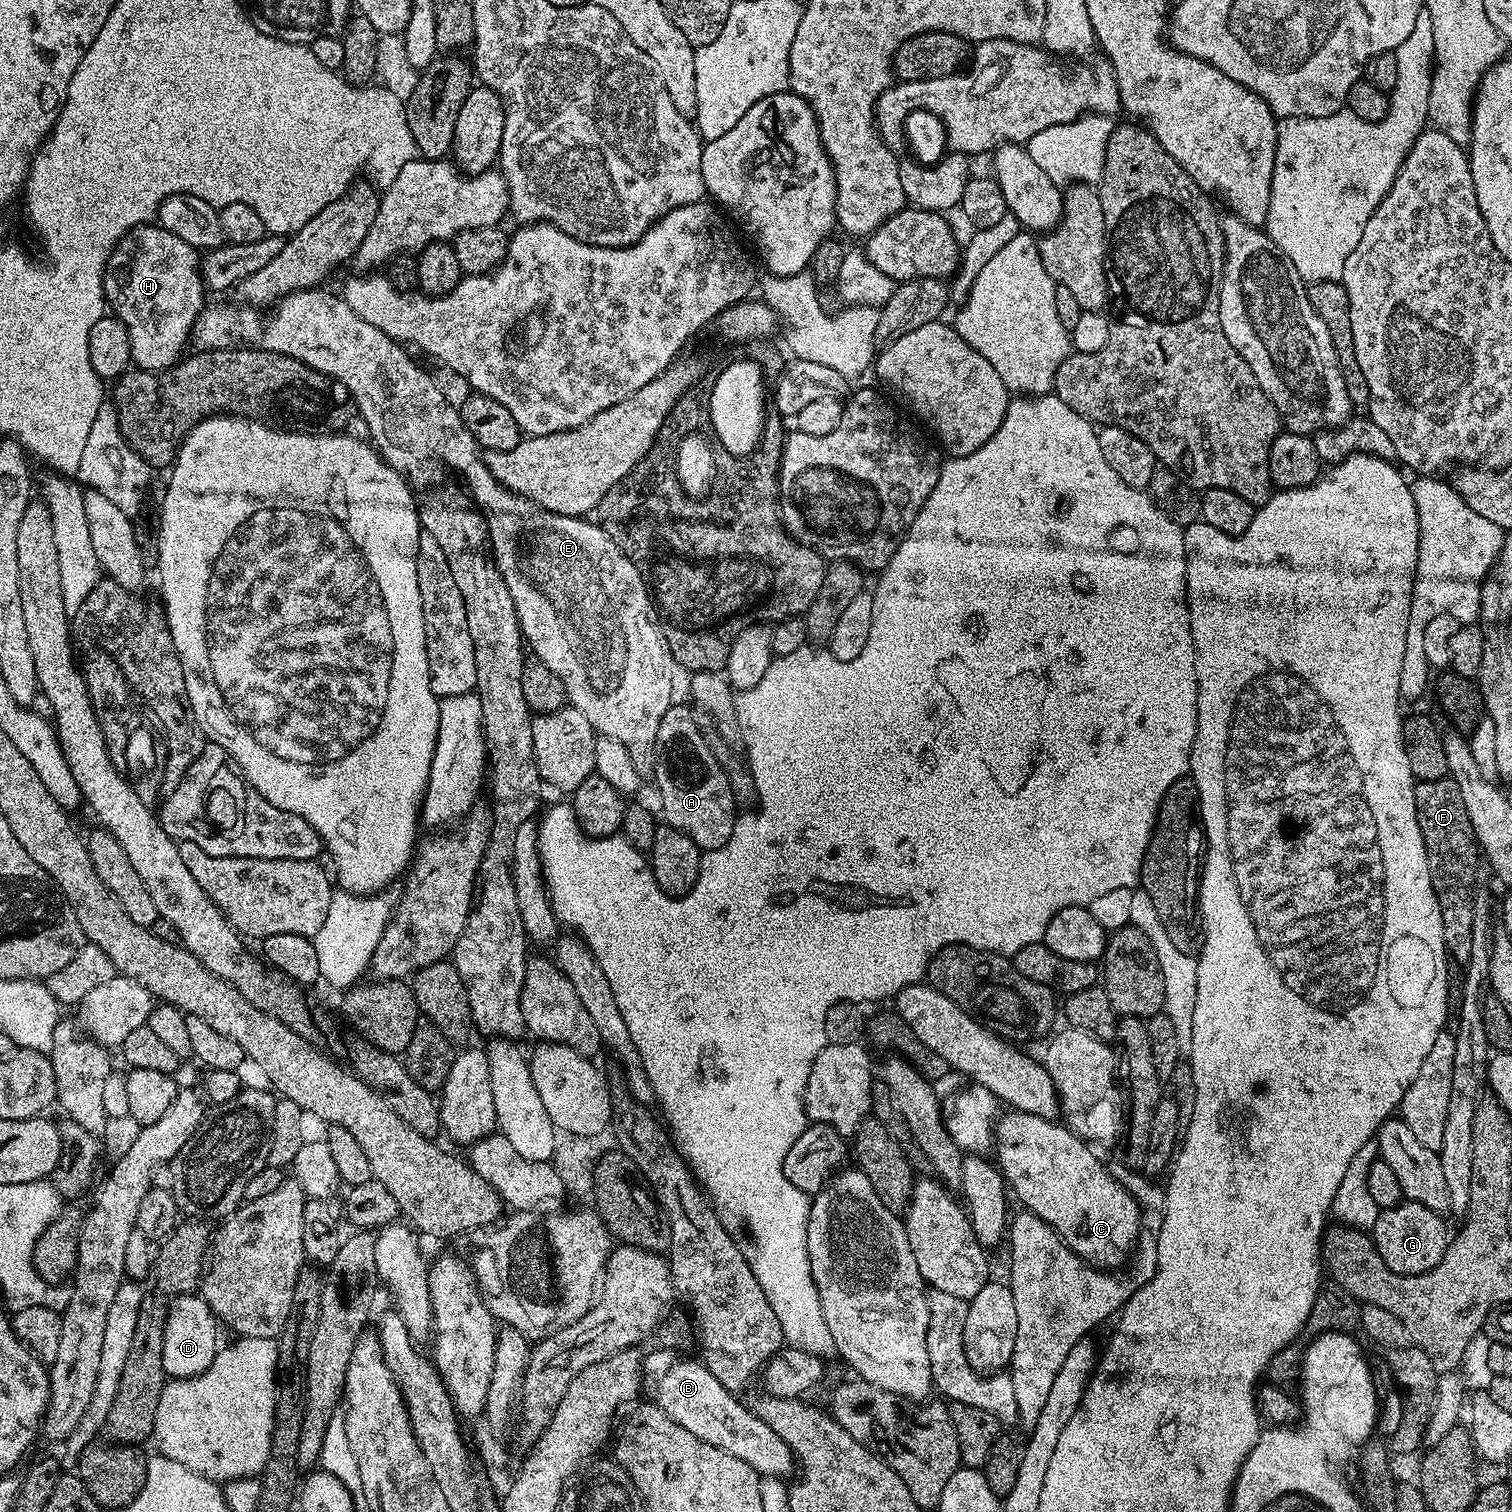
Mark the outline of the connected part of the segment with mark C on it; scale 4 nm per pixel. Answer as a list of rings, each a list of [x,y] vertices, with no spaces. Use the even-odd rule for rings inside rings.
[[[1015,1110],[1005,1113],[994,1124],[994,1160],[1004,1175],[1011,1195],[1015,1199],[1017,1196],[1027,1211],[1049,1224],[1068,1249],[1078,1253],[1093,1268],[1123,1269],[1129,1263],[1134,1245],[1140,1238],[1140,1203],[1113,1178],[1106,1164],[1104,1168],[1103,1162],[1088,1149],[1091,1147],[1071,1128],[1056,1120],[1038,1118],[1034,1114]]]

